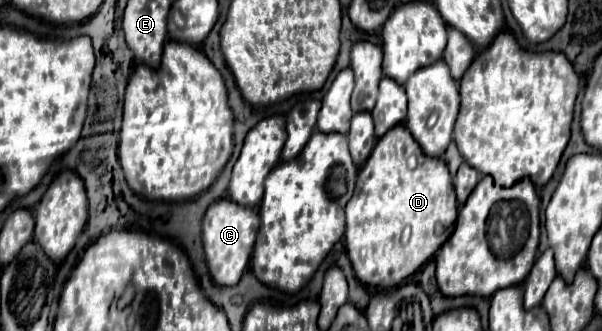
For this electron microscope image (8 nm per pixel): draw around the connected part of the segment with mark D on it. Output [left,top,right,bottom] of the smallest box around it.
[344,126,458,288]

